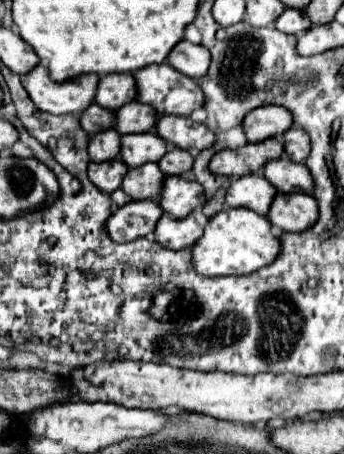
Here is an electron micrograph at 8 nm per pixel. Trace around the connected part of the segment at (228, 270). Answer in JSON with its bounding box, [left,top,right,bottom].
[191,208,281,276]

